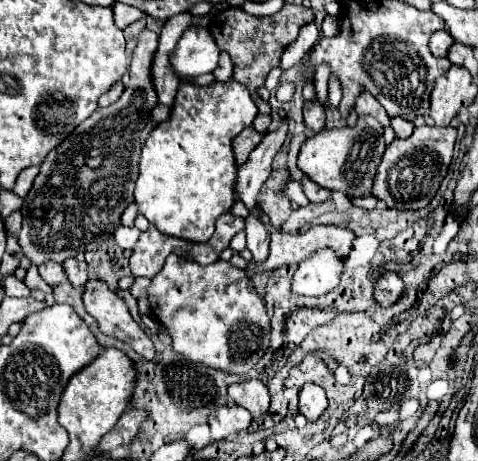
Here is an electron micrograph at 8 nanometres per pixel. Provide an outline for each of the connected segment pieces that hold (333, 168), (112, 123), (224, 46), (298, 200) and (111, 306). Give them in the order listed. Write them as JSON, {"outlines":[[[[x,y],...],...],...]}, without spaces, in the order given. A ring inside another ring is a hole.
{"outlines":[[[[359,116],[353,128],[331,128],[321,130],[307,138],[299,150],[297,166],[313,182],[327,190],[341,190],[349,198],[371,194],[371,180],[375,178],[375,168],[385,152],[383,126],[373,116]]],[[[151,30],[139,34],[129,66],[131,80],[121,98],[107,108],[97,108],[41,164],[41,172],[23,200],[23,228],[19,232],[23,254],[37,266],[47,260],[65,262],[87,250],[97,250],[119,226],[123,210],[133,202],[139,152],[151,120],[149,112],[157,104],[149,74],[157,40],[159,36]]],[[[285,4],[277,14],[273,16],[265,16],[265,18],[257,18],[251,16],[247,12],[243,12],[241,8],[229,6],[225,10],[221,10],[219,14],[215,14],[209,22],[209,30],[217,42],[217,46],[225,52],[229,52],[235,68],[233,68],[233,80],[241,82],[253,96],[253,100],[257,102],[259,114],[255,118],[255,128],[259,132],[265,132],[271,124],[271,106],[269,102],[261,100],[257,94],[257,88],[261,88],[265,84],[267,74],[279,66],[281,54],[285,52],[285,48],[297,40],[297,32],[299,28],[313,20],[313,10],[303,6],[303,4]],[[215,28],[215,32],[213,32]]],[[[291,180],[291,182],[281,190],[281,194],[283,194],[289,202],[295,202],[295,204],[299,204],[299,206],[307,206],[307,204],[309,204],[307,196],[303,194],[301,184],[299,184],[299,182],[295,182],[295,180]]],[[[89,280],[83,292],[83,304],[103,334],[127,342],[143,358],[155,356],[151,338],[137,322],[133,322],[125,302],[113,290],[109,290],[105,282]]]]}

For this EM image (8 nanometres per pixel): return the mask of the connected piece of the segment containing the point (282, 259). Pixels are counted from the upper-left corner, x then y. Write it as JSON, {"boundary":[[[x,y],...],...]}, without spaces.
{"boundary":[[[261,214],[261,220],[267,222],[269,226],[269,232],[271,232],[271,252],[269,256],[263,260],[263,262],[249,262],[245,274],[247,276],[255,276],[255,274],[261,274],[261,272],[267,272],[267,270],[273,270],[273,268],[279,268],[283,264],[299,264],[303,262],[307,256],[311,256],[311,252],[319,250],[319,248],[335,248],[335,252],[339,252],[339,256],[347,258],[349,250],[351,250],[351,242],[355,238],[355,234],[347,228],[341,228],[341,226],[333,226],[333,224],[327,224],[327,226],[313,226],[309,228],[307,232],[303,234],[283,234],[281,230],[275,230],[267,218],[267,214]]]}

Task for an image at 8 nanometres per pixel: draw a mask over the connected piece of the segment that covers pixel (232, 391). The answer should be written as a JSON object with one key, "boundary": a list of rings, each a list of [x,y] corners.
{"boundary":[[[257,378],[245,380],[241,384],[231,384],[229,386],[229,398],[235,404],[247,408],[253,418],[263,416],[267,412],[267,408],[269,408],[269,390]]]}

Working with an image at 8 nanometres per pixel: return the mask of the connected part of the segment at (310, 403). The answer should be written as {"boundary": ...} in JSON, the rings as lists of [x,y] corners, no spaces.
{"boundary":[[[307,382],[299,392],[299,412],[305,414],[305,418],[313,422],[323,414],[325,408],[327,408],[325,390],[317,384]]]}

